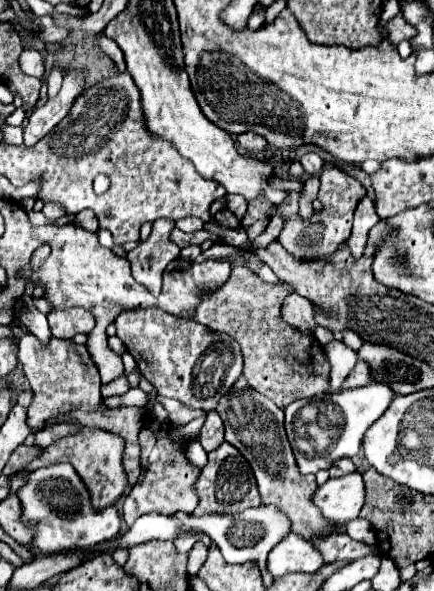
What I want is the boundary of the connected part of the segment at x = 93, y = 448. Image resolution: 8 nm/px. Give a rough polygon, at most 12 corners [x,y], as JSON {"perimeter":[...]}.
{"perimeter":[[102,428],[66,436],[24,470],[70,462],[94,508],[128,486],[126,440]]}

